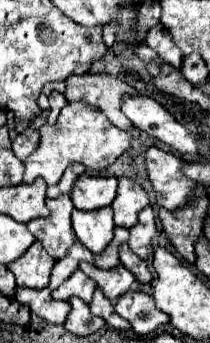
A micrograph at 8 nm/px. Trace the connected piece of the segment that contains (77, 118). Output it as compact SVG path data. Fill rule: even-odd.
M82 101L68 103L60 111L60 117L54 125L44 125L40 129L40 147L24 161L24 183L32 183L36 177L42 177L48 185L54 185L56 181L60 181L64 169L76 161L84 163L90 171L102 171L110 163L114 163L136 137L140 137L140 129L132 127L128 131L122 131L108 119L104 119L104 115L96 107L90 107Z

